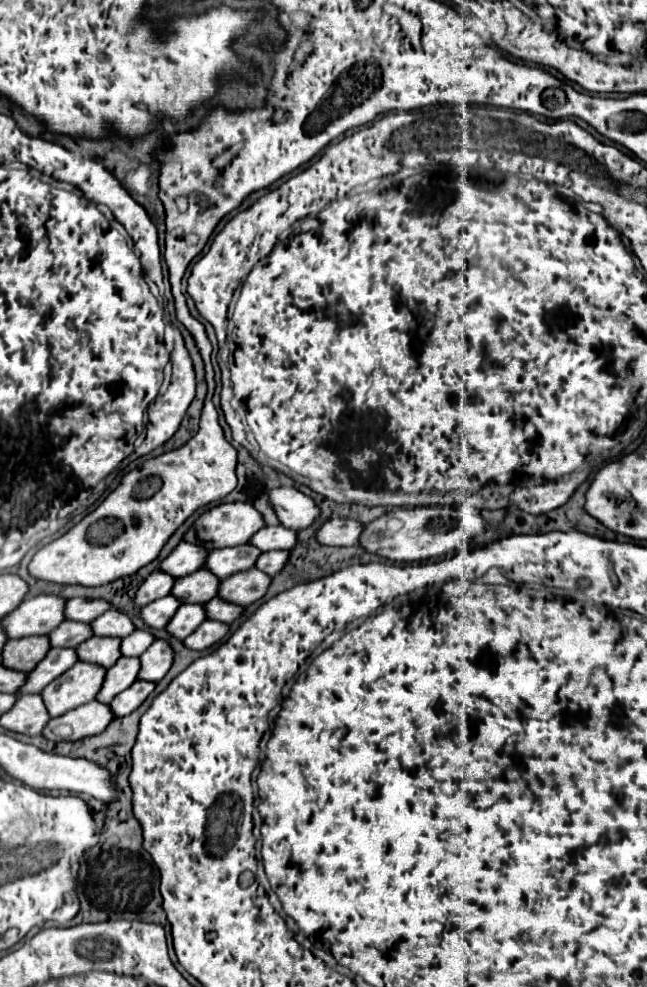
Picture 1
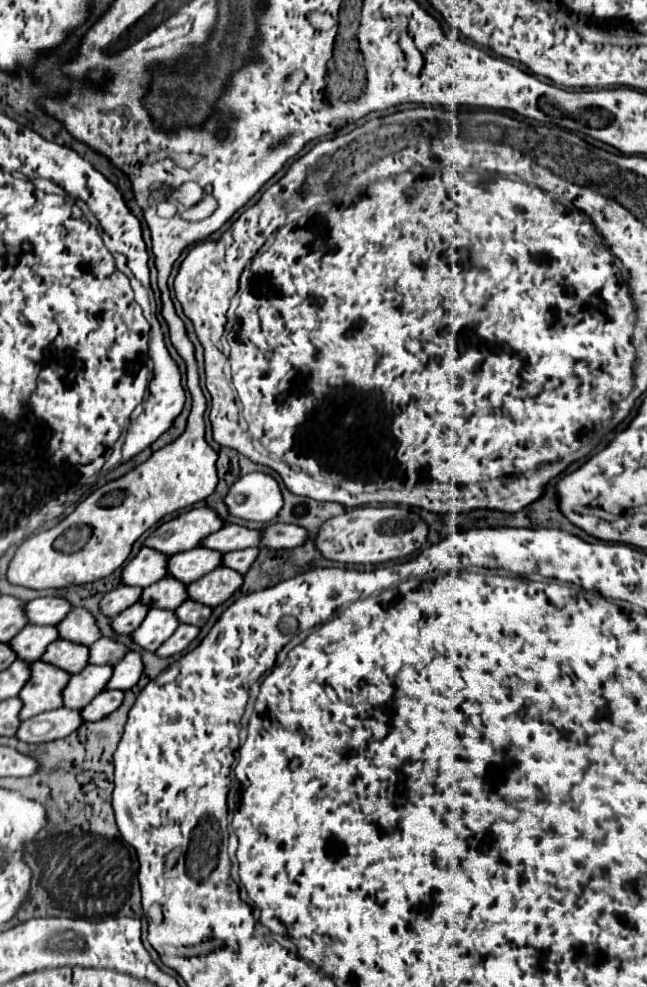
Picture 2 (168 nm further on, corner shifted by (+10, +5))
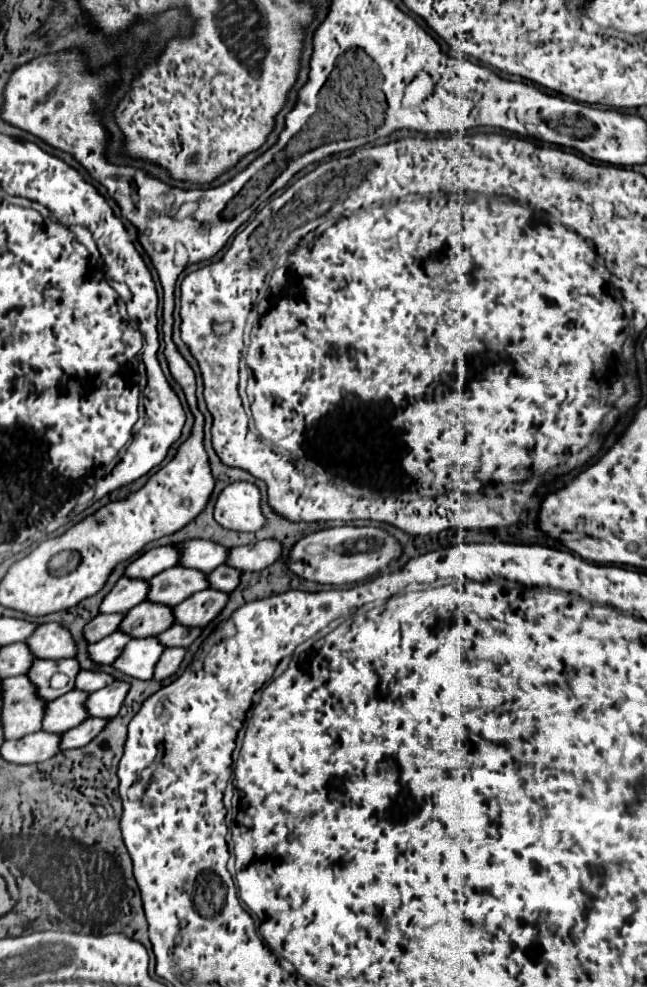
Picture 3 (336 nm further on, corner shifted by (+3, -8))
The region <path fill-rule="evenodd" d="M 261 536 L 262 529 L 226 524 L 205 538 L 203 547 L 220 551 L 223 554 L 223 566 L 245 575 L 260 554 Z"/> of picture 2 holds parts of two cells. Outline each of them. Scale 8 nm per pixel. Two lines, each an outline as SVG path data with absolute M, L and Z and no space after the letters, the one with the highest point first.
M226 524L216 533L212 533L203 541L203 547L220 551L225 554L229 551L261 548L262 529L249 529L248 526Z
M250 547L249 549L229 551L223 554L223 566L230 567L230 569L245 575L250 566L256 561L256 558L258 558L260 550L261 548L259 547Z

